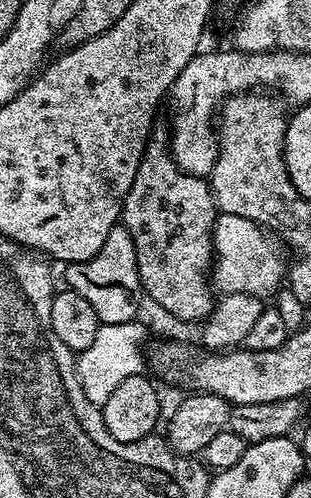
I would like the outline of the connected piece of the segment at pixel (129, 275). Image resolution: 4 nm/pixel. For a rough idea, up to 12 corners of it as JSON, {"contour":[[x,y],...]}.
{"contour":[[116,226],[92,258],[65,265],[65,287],[104,324],[137,321],[136,246]]}

